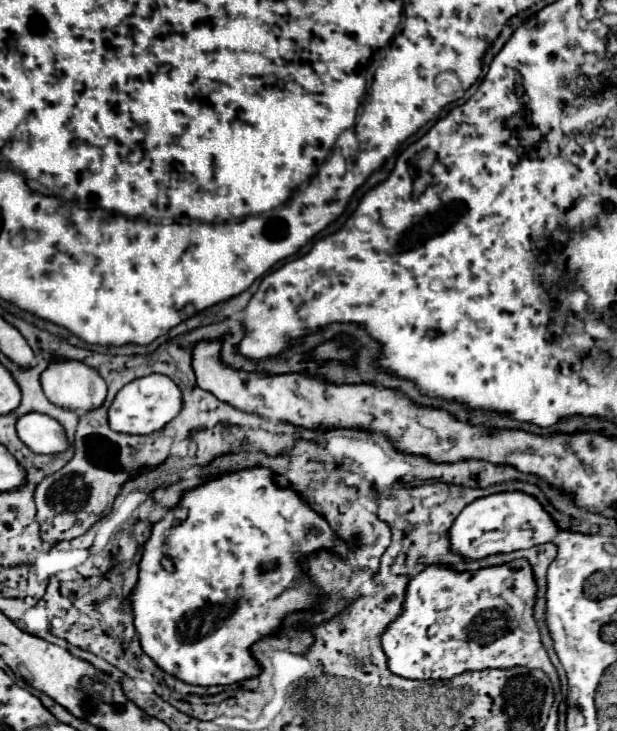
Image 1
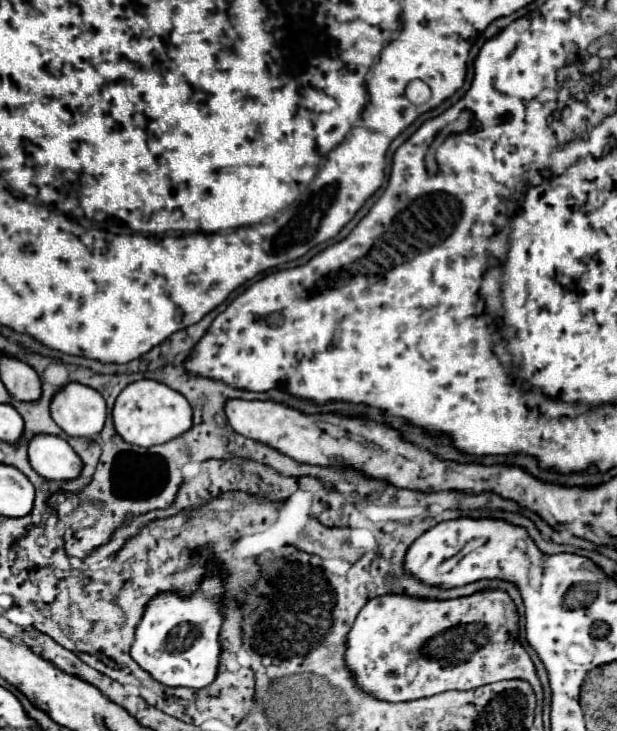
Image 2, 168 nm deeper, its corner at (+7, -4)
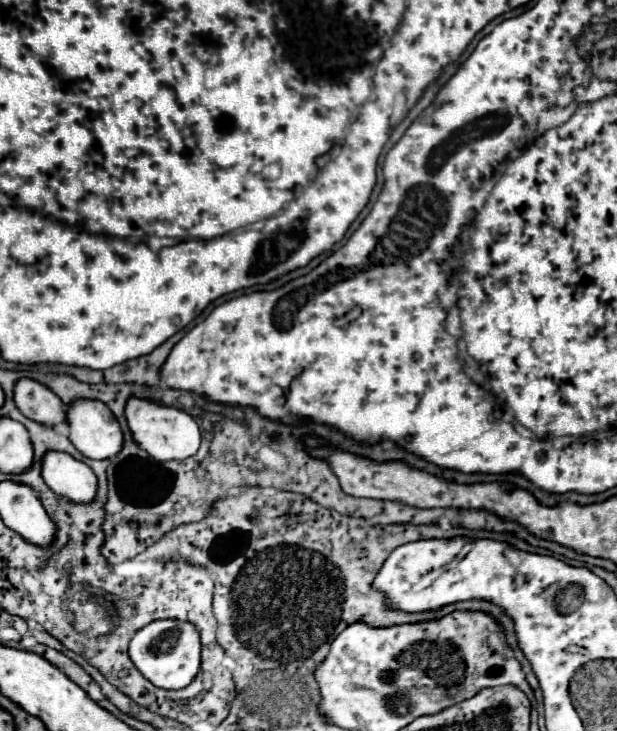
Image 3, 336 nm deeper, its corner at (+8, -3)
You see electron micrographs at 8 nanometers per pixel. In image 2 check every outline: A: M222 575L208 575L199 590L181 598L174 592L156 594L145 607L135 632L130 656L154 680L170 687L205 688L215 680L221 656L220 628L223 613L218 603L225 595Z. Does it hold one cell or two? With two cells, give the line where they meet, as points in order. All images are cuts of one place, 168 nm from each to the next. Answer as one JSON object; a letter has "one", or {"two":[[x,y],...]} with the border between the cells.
{"A":"one"}

